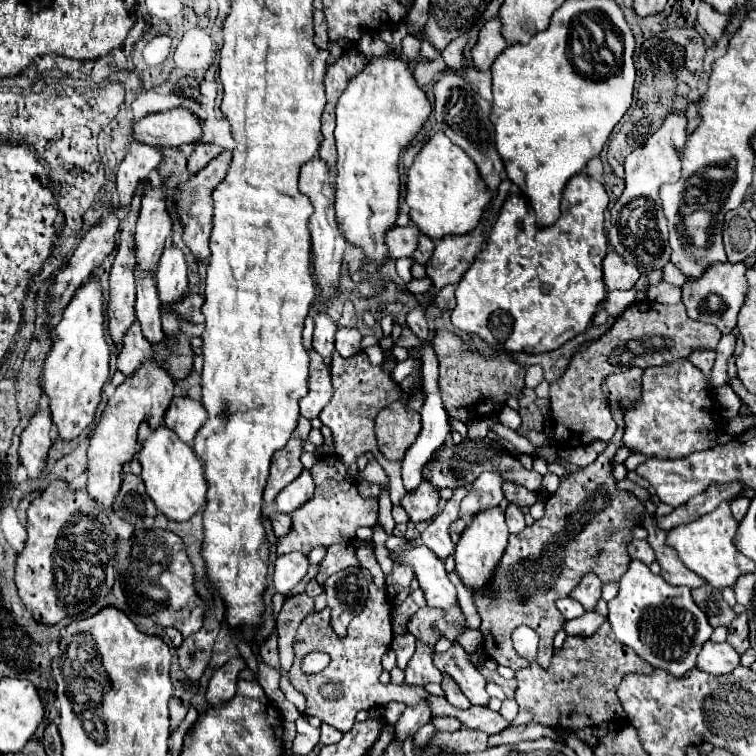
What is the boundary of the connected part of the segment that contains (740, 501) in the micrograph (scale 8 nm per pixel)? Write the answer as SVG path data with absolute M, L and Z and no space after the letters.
M739 496L739 498L735 498L735 500L729 502L731 514L733 514L733 518L735 518L737 522L743 520L743 516L745 516L745 512L747 512L747 508L749 508L749 502L751 502L751 500L745 498L745 496Z

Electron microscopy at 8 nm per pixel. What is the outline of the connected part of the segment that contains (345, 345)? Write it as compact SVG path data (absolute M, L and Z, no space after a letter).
M339 328L335 334L335 350L345 356L351 358L359 352L359 344L361 344L361 334L357 328Z

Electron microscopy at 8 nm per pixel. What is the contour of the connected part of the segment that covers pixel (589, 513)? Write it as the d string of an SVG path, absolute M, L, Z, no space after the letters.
M629 368L627 372L621 372L621 374L609 374L603 380L603 392L609 398L609 406L611 406L611 410L615 414L615 422L617 422L617 432L615 432L613 440L607 442L607 448L597 456L597 460L593 464L589 464L587 468L577 468L561 478L557 492L551 494L545 502L545 516L541 520L533 522L519 534L509 536L509 544L505 548L501 564L497 566L497 572L493 572L493 580L489 582L489 596L473 594L473 604L481 616L479 632L483 634L485 654L501 666L509 666L511 670L517 672L529 664L525 658L517 656L517 652L511 646L511 632L517 626L527 624L527 626L535 628L535 632L541 638L539 664L543 668L547 668L553 658L553 638L563 628L563 622L565 622L561 612L555 606L555 600L567 598L571 588L577 586L587 572L595 572L603 582L611 582L611 580L621 578L621 574L627 570L627 564L631 560L627 554L627 544L633 540L629 528L635 524L633 514L641 514L641 512L645 512L645 508L633 494L629 494L625 490L617 490L615 480L609 476L609 472L611 472L611 458L613 458L615 450L621 446L621 436L623 436L623 424L621 424L623 420L621 420L621 412L617 410L617 400L633 402L639 398L641 374L643 374L643 370Z

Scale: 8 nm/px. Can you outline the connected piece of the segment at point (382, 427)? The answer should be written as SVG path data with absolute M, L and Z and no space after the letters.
M403 402L389 404L375 418L379 450L389 460L403 458L407 448L415 442L419 428L421 428L419 412L405 408Z

